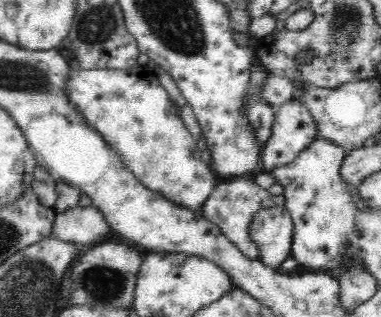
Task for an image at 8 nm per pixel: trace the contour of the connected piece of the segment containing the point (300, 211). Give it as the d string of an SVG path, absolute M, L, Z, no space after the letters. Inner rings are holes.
M324 139L317 140L301 153L291 164L276 168L272 176L284 188L284 207L294 222L292 257L314 273L330 274L337 279L356 262L356 254L352 254L354 240L360 237L360 212L353 196L349 193L349 182L342 177L342 166L347 150Z

